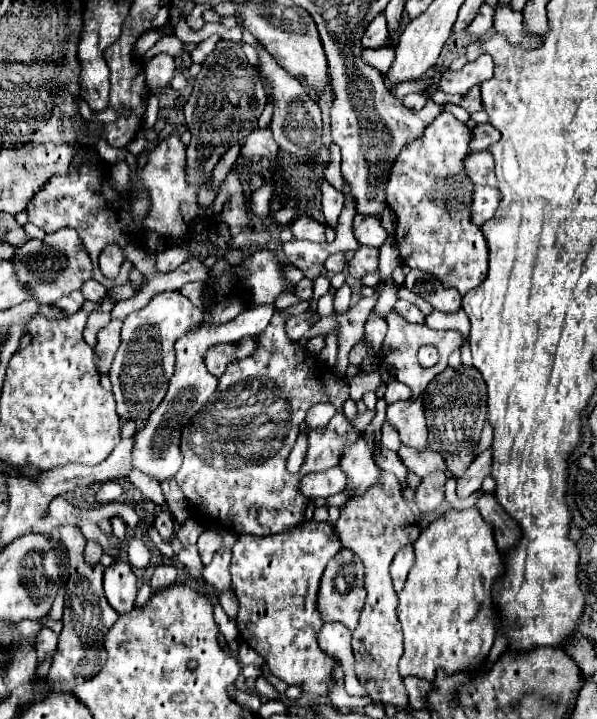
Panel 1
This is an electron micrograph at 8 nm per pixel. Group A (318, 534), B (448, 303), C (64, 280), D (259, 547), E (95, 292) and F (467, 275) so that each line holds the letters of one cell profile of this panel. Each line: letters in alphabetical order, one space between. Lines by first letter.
A D
B
C
E
F

